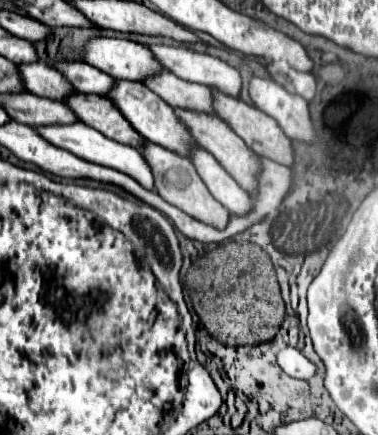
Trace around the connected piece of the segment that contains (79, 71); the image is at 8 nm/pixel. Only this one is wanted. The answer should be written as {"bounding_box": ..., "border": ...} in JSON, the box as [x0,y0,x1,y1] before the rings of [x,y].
{"bounding_box":[55,62,117,96],"border":[[[61,62],[61,64],[55,64],[55,68],[63,76],[69,78],[69,82],[75,86],[77,92],[83,92],[83,94],[107,96],[117,82],[113,76],[109,76],[85,62]]]}

